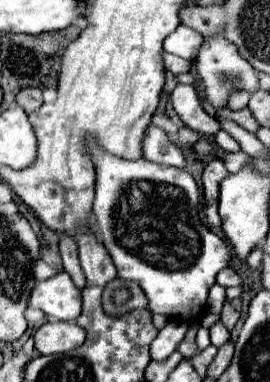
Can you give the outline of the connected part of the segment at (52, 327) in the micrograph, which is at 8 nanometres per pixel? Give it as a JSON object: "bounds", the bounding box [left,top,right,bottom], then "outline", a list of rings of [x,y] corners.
{"bounds":[34,322,86,354],"outline":[[[46,322],[34,334],[34,348],[40,354],[62,354],[84,344],[86,332],[76,322]]]}

